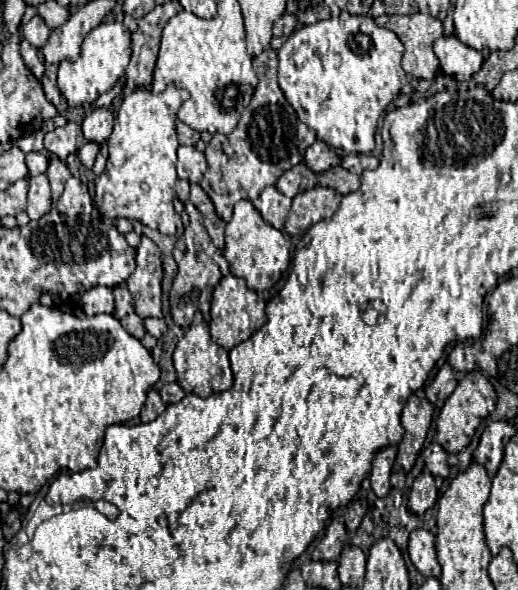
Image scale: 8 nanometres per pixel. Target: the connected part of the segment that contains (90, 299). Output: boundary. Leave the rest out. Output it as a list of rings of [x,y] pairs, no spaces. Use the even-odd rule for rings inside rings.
[[[95,286],[81,296],[81,308],[85,314],[111,314],[113,312],[113,294],[111,288]]]

